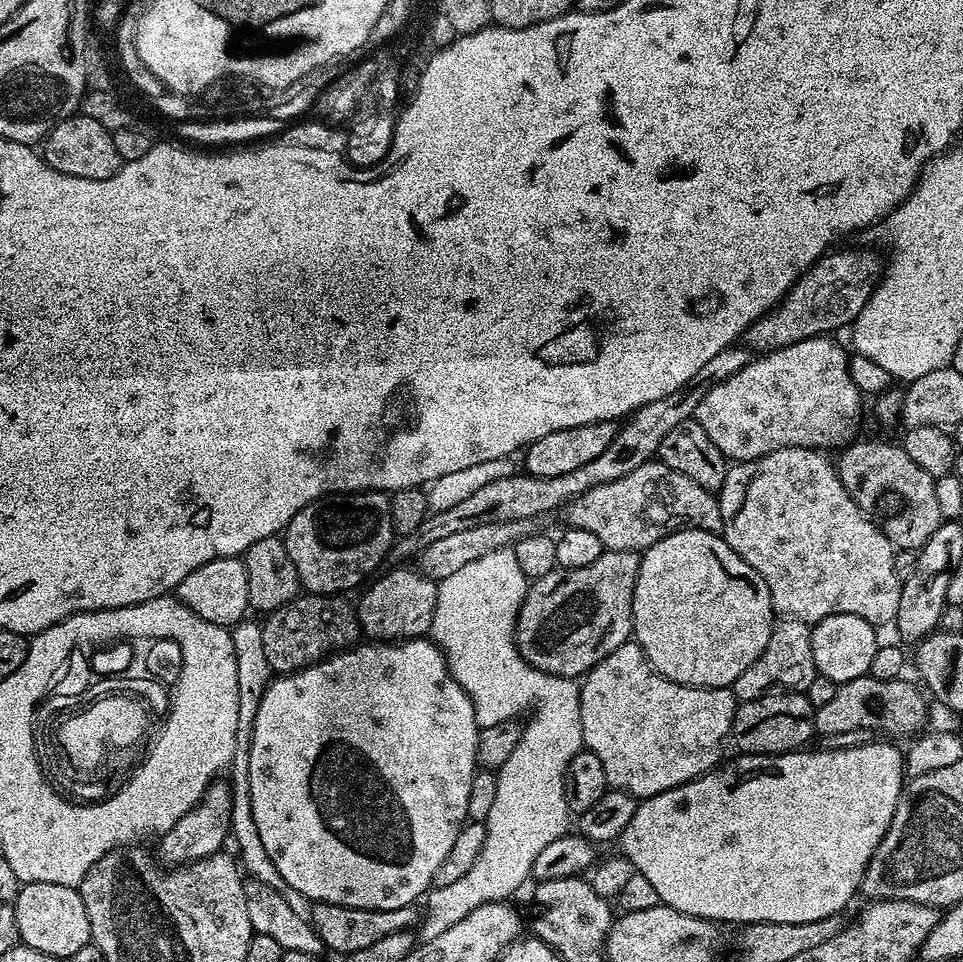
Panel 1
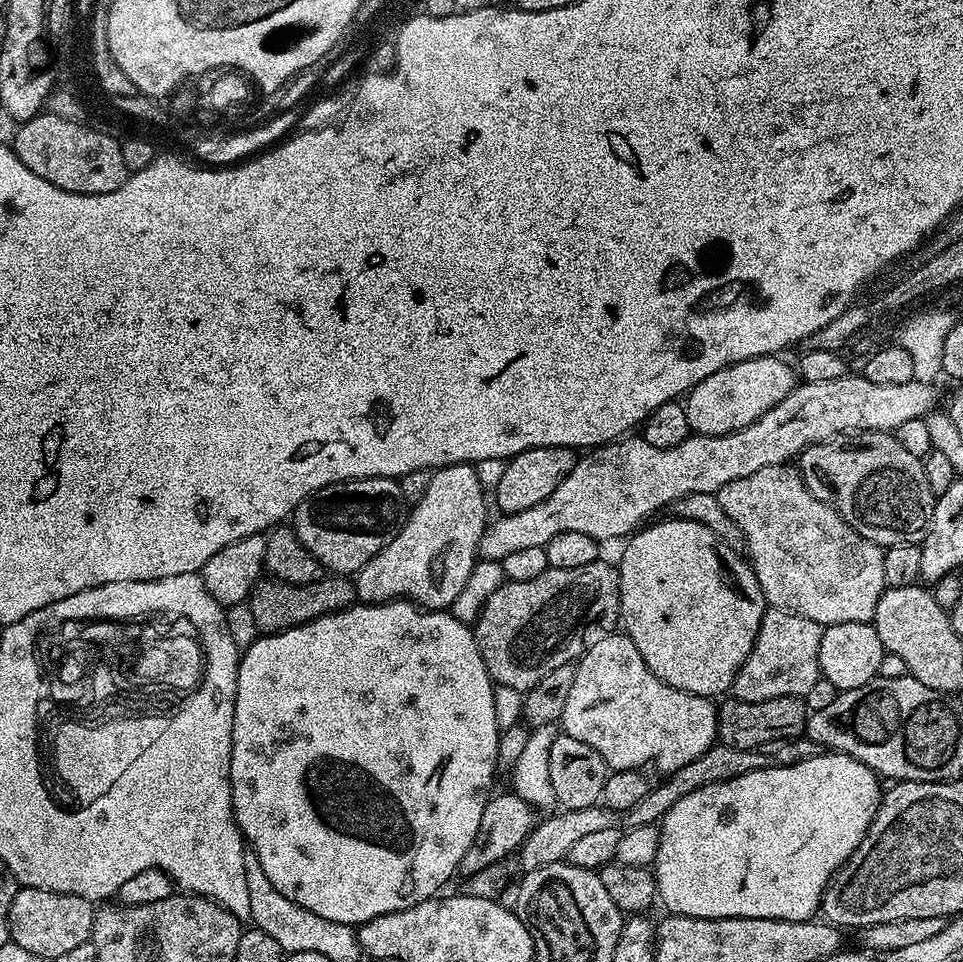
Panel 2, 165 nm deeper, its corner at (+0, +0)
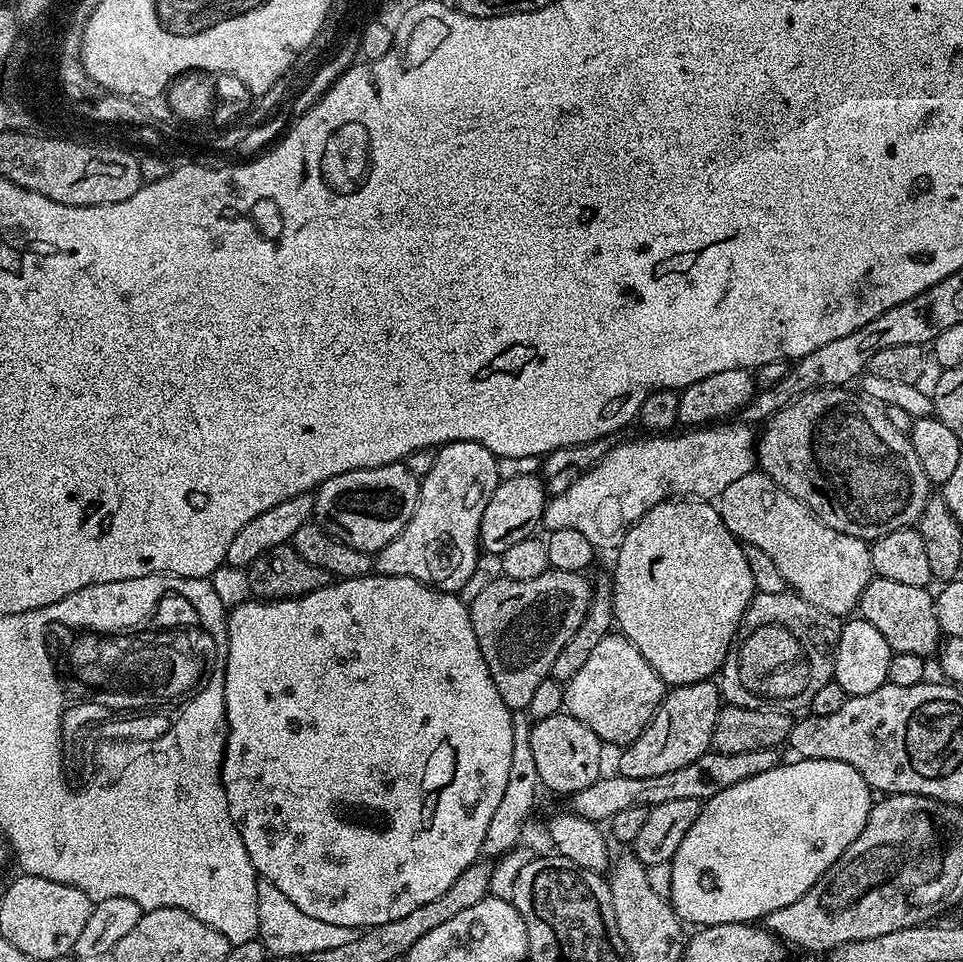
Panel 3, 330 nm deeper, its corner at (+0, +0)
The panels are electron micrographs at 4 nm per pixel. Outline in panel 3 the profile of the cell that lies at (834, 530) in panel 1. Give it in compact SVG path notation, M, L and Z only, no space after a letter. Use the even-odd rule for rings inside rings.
M753 470L750 474L738 478L738 482L726 486L726 490L722 490L722 494L718 497L718 507L722 522L726 522L726 526L734 533L737 540L758 546L758 550L770 554L774 566L782 570L785 585L795 595L818 606L828 616L844 618L857 611L862 590L866 590L866 586L874 579L869 541L860 540L850 534L842 534L826 526L801 500L779 488L765 472L759 470Z

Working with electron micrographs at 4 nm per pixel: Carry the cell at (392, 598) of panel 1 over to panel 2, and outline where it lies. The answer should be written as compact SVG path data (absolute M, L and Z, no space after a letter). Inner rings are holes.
M447 464L445 468L437 468L432 472L430 486L426 486L426 494L417 504L411 505L406 519L401 523L400 533L366 566L355 573L356 598L362 604L385 604L391 600L411 600L422 608L448 610L462 594L462 586L470 578L470 574L478 567L478 549L485 528L490 523L488 504L484 501L486 489L478 482L475 467L470 464Z

